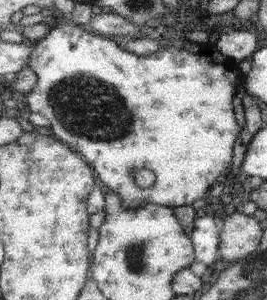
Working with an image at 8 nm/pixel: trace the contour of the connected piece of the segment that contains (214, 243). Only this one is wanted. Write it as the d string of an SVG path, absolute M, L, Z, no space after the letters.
M213 216L199 218L195 223L195 231L191 235L195 244L195 260L210 266L217 262L217 254L220 252L221 227Z

